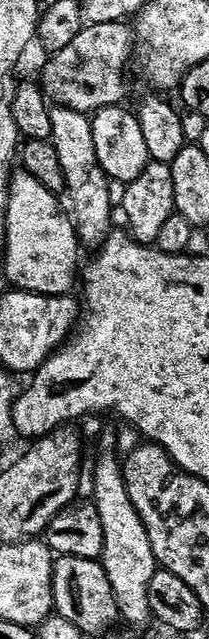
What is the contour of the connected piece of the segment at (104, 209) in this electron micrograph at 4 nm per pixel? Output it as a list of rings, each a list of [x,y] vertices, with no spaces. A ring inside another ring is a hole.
[[[51,106],[52,133],[49,140],[54,144],[56,157],[60,157],[60,169],[64,173],[64,195],[70,198],[68,211],[74,221],[74,232],[78,234],[79,244],[83,248],[97,249],[111,234],[110,214],[112,208],[108,201],[108,183],[110,179],[100,169],[96,161],[96,149],[92,145],[92,125],[90,115],[85,111],[73,111],[70,107]]]

